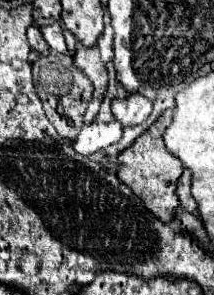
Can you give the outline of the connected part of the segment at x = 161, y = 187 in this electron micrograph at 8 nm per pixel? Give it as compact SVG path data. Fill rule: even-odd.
M172 110L170 112L164 112L156 122L154 126L150 126L130 148L126 148L120 156L118 156L118 162L120 162L120 168L118 168L118 178L146 204L146 208L156 216L160 218L162 222L172 222L174 220L174 210L178 208L178 196L176 196L176 182L184 170L182 162L170 154L164 146L164 140L162 140L162 134L164 130L172 124Z

